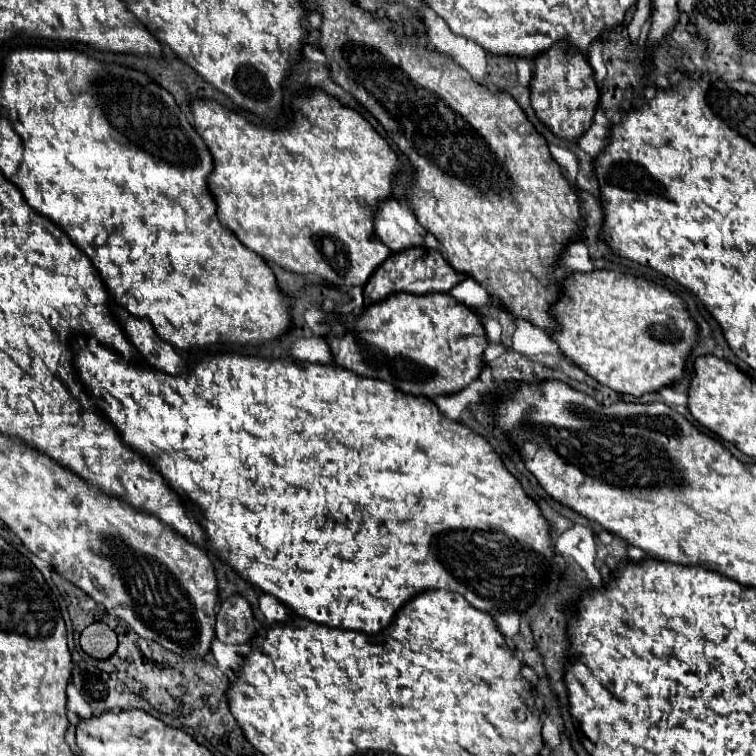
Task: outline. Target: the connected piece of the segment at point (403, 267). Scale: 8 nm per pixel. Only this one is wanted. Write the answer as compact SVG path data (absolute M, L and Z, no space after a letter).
M414 248L414 252L392 254L378 270L372 274L368 284L364 286L364 306L382 302L398 292L408 294L428 294L428 292L450 292L456 284L460 284L466 276L456 272L438 250L434 248Z

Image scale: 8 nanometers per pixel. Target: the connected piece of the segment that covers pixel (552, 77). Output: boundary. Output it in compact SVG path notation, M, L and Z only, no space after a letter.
M556 44L534 60L536 74L530 82L532 108L538 120L558 138L578 140L592 126L592 118L600 100L594 72L584 56L578 56L568 44Z

